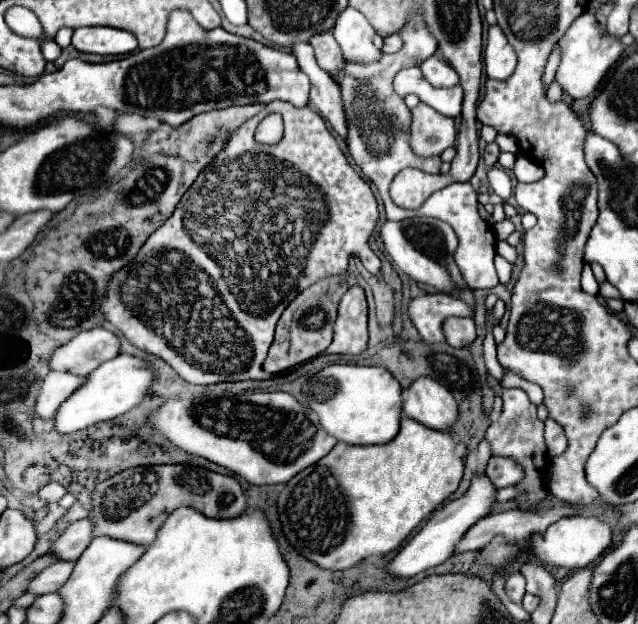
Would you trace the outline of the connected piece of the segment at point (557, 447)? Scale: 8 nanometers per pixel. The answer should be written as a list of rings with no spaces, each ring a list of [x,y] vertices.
[[[550,418],[544,422],[544,440],[546,440],[546,448],[548,448],[548,456],[558,456],[568,448],[568,440],[564,438],[564,430],[558,422],[552,422]]]

